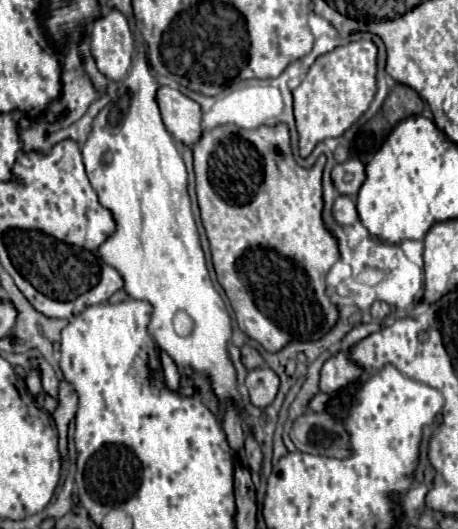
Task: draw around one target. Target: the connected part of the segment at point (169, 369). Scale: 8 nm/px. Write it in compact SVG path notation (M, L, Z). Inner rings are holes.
M160 350L160 362L162 362L162 372L164 372L164 380L170 390L178 390L178 384L180 384L180 372L174 364L174 360L164 352Z

